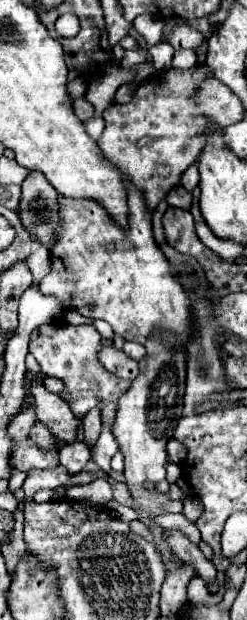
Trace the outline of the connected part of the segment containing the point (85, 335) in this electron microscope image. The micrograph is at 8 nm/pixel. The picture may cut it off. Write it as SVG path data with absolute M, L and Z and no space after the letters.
M50 322L38 328L38 338L30 344L30 353L38 360L45 375L64 382L62 400L68 402L72 414L82 420L92 408L104 408L108 402L114 402L128 390L132 380L118 378L110 374L100 362L98 352L102 348L102 336L94 326L72 326L68 322Z

